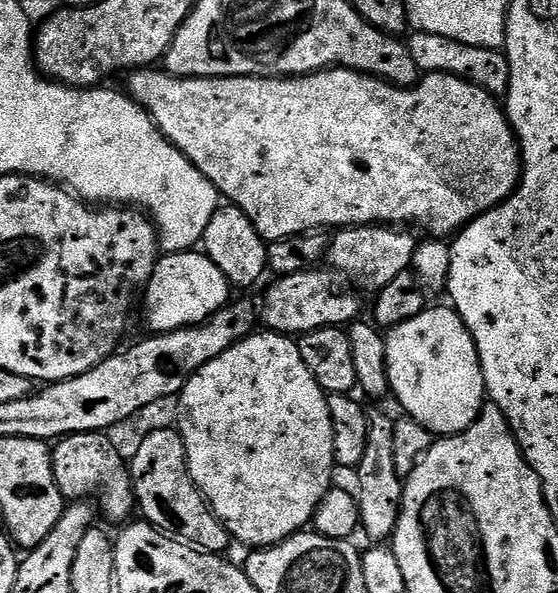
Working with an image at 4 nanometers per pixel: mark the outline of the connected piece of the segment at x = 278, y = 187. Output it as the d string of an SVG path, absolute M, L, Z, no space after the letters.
M147 66L140 68L129 73L130 88L128 87L129 95L138 104L145 108L146 113L154 118L154 123L162 133L165 134L170 143L175 144L181 152L196 166L196 170L200 170L200 174L204 174L212 181L219 190L219 193L231 205L238 207L248 216L254 223L255 230L258 231L262 239L269 242L276 238L288 238L295 236L301 232L317 232L319 230L341 230L343 228L355 228L357 224L384 224L387 226L414 226L410 224L419 224L422 228L427 228L430 231L429 235L434 238L450 238L455 235L459 230L466 227L470 221L482 216L490 208L495 208L498 204L503 204L517 188L519 180L522 178L522 153L518 147L518 138L514 135L514 129L510 126L510 121L507 120L503 105L499 103L495 97L491 96L478 85L466 80L463 77L453 76L451 73L442 72L427 72L419 79L417 84L409 86L399 86L390 83L385 78L377 76L368 76L364 72L355 72L352 68L324 68L320 72L309 72L306 76L171 76L165 70L159 70L154 66Z

